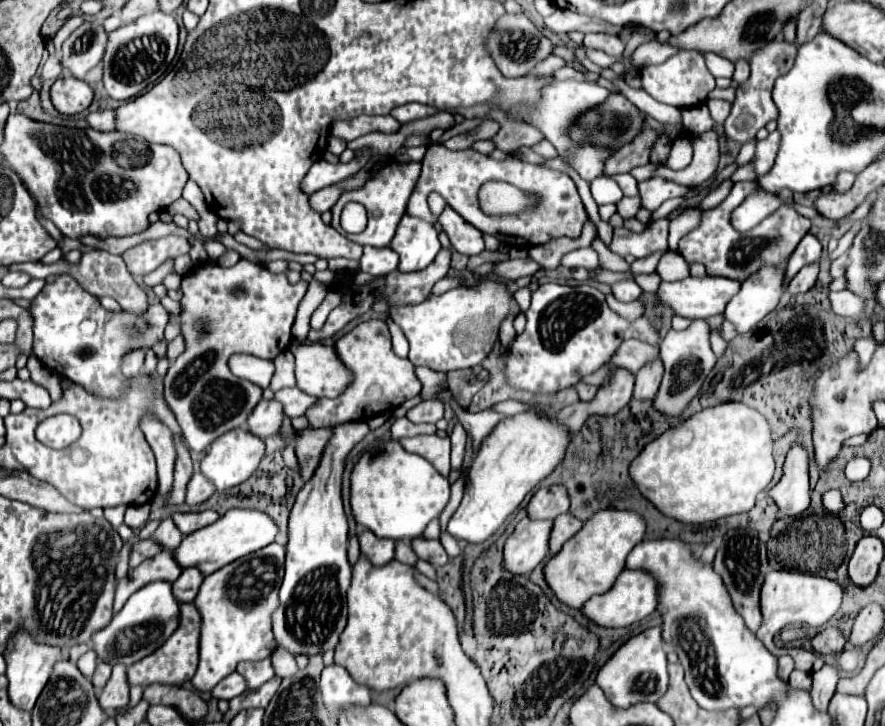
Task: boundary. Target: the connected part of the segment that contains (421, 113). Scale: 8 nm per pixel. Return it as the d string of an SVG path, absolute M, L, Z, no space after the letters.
M404 104L404 106L398 106L392 110L392 116L400 122L400 124L406 124L406 122L412 122L412 120L420 120L420 118L428 118L432 114L438 114L440 110L434 108L434 106L426 106L426 104Z

